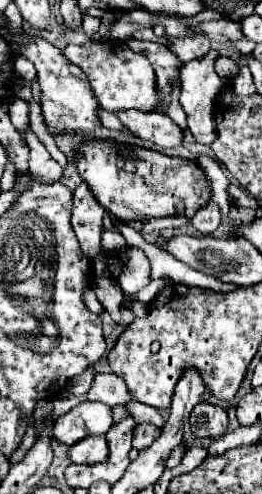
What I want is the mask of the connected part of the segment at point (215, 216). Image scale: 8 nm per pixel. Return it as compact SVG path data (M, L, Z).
M209 201L207 205L203 205L203 207L195 213L195 217L191 219L191 223L193 223L203 235L211 235L211 233L219 227L219 223L221 223L221 209L219 209L219 205L213 203L213 201Z

